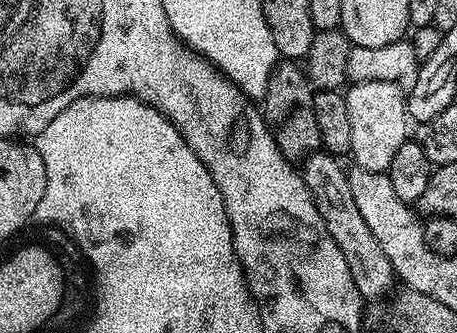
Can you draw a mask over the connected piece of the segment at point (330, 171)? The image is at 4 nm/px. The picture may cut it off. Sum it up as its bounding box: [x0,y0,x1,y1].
[300,150,396,302]

